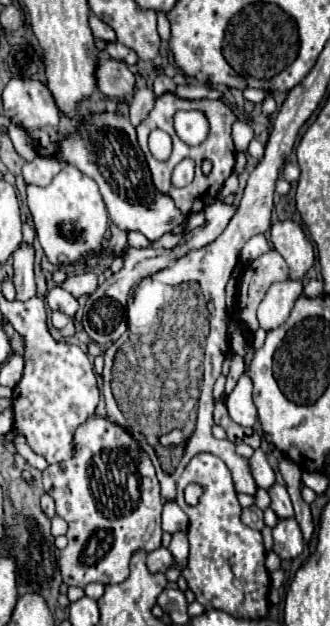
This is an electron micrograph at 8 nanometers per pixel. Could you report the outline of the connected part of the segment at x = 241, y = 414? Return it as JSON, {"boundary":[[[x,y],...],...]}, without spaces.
{"boundary":[[[246,373],[238,379],[238,385],[228,395],[228,413],[238,425],[244,427],[252,427],[258,419],[256,405],[252,401],[252,381]]]}

